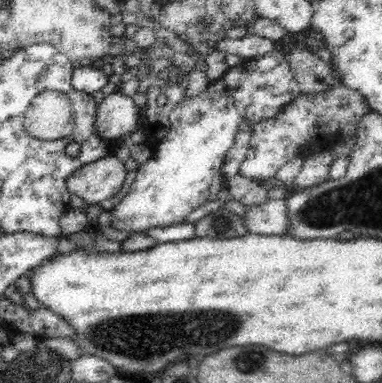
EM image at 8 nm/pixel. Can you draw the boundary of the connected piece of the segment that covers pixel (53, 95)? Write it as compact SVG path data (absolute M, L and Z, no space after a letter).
M47 91L33 98L24 114L24 126L28 134L53 141L69 136L77 125L77 117L71 108L71 100L63 92Z

